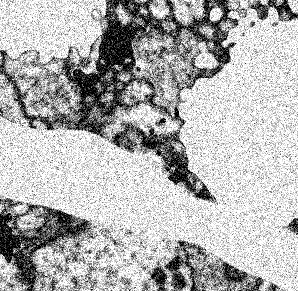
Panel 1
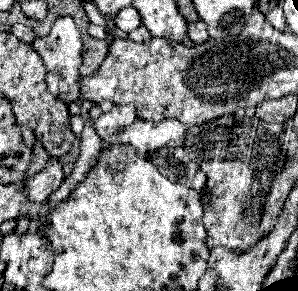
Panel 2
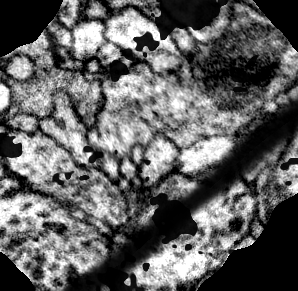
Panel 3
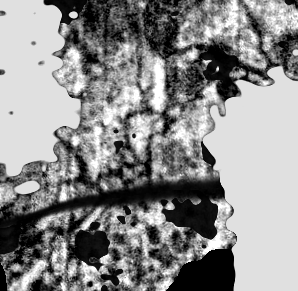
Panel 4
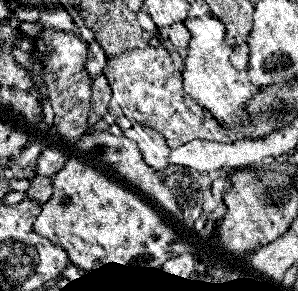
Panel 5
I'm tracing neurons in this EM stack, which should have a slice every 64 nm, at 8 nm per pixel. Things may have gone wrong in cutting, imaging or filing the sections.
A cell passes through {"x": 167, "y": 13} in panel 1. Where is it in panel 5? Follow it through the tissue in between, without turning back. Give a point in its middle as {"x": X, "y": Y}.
{"x": 179, "y": 35}

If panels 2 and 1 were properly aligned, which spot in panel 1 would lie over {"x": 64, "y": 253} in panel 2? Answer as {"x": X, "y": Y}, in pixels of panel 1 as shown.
{"x": 41, "y": 281}

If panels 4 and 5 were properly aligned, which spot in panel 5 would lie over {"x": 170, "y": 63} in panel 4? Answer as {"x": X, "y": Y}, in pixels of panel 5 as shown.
{"x": 206, "y": 174}

